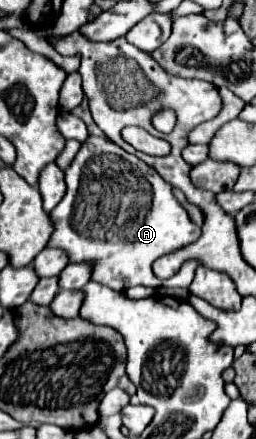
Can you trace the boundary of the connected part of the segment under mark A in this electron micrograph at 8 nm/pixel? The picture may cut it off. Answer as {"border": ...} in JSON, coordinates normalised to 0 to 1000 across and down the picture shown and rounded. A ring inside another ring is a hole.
{"border":[[[348,310],[254,387],[254,415],[262,442],[199,483],[215,510],[191,547],[199,565],[262,569],[277,597],[371,592],[363,638],[457,665],[512,651],[738,656],[770,597],[723,597],[699,624],[660,638],[605,633],[590,615],[621,583],[699,569],[785,538],[785,519],[738,501],[723,474],[676,451],[668,419],[590,378],[426,323],[426,314]]]}

